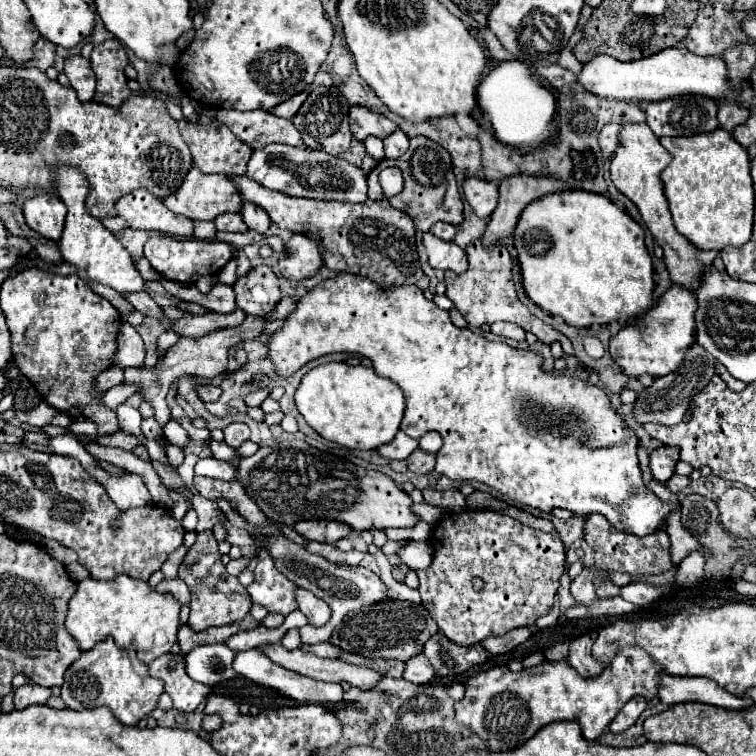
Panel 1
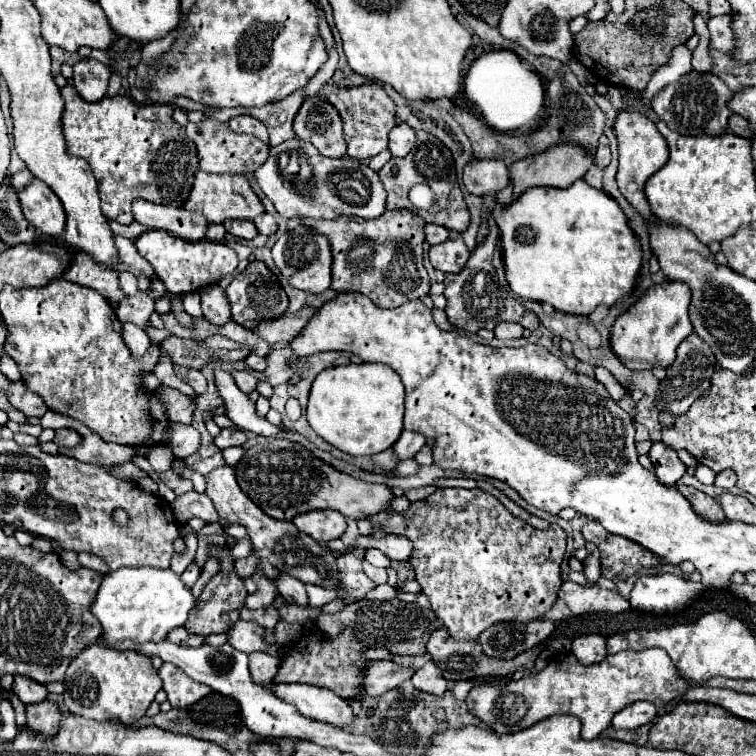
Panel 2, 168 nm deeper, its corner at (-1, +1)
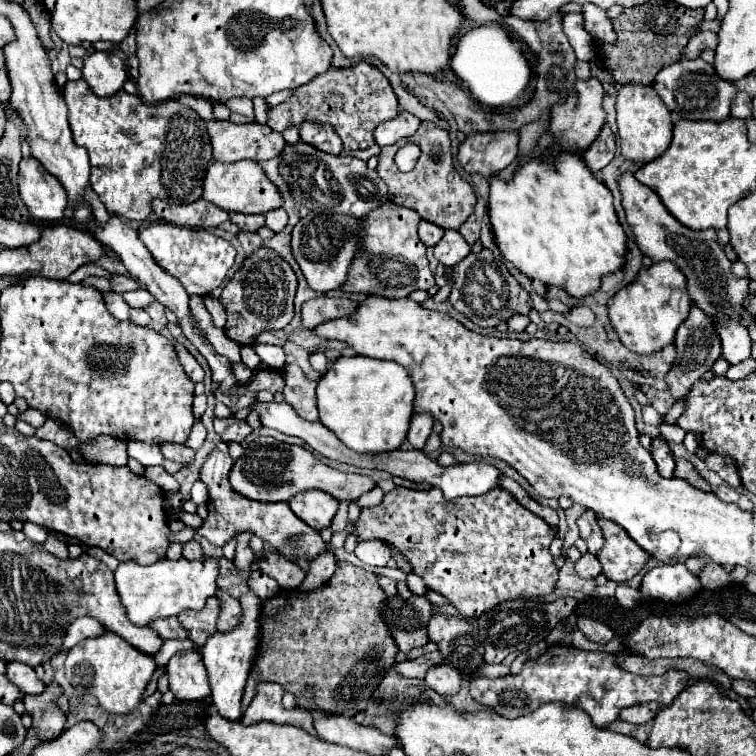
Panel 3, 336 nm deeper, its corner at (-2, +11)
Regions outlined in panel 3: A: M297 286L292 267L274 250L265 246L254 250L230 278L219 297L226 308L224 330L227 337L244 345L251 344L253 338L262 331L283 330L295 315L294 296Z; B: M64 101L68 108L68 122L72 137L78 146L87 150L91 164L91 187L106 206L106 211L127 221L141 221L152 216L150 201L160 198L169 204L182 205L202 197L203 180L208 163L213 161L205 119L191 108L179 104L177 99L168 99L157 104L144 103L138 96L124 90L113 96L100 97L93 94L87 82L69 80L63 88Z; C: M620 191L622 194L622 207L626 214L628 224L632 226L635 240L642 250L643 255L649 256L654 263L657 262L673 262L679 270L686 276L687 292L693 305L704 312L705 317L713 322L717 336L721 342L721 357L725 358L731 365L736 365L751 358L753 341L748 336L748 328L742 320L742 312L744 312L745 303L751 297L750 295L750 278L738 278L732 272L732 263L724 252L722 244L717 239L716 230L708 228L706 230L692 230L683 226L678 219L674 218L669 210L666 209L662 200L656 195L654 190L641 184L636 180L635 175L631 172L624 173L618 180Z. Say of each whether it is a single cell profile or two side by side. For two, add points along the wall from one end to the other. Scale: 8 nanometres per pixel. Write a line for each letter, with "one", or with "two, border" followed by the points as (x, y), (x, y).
A: one
B: one
C: one

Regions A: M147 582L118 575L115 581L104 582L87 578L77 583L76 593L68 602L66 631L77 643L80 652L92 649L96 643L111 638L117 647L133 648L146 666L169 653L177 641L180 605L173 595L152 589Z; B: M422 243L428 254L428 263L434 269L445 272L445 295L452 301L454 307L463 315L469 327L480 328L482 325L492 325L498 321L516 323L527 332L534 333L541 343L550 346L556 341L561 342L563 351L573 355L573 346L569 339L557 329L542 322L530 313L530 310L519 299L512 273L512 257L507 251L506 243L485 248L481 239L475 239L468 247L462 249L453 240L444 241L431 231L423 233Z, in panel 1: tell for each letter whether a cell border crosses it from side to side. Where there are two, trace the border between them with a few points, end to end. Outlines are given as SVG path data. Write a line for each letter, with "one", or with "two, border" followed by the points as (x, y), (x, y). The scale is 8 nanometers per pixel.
A: one
B: two, border (465, 249), (468, 262), (466, 269), (461, 273), (450, 269), (444, 271)

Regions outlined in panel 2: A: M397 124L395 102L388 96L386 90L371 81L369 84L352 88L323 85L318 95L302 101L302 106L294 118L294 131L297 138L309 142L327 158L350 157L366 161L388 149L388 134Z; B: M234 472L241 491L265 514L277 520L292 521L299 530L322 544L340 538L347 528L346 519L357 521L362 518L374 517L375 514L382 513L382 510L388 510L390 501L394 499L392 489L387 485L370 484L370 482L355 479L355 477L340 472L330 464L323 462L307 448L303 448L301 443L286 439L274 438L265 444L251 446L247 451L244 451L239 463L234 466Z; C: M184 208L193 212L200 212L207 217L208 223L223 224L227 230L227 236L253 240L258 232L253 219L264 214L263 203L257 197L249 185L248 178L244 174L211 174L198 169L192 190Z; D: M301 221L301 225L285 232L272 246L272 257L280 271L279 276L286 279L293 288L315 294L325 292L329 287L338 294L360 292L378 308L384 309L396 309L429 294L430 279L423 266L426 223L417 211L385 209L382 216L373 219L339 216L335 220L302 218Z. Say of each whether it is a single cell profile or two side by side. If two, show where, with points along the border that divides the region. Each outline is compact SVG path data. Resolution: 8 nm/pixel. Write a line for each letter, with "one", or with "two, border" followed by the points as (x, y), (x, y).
A: two, border (319, 94), (336, 110), (340, 117), (343, 139), (346, 146), (346, 156)
B: two, border (346, 518), (334, 509), (325, 508), (298, 513), (292, 520)
C: two, border (251, 221), (236, 218), (225, 220), (222, 223)
D: two, border (301, 224), (316, 229), (330, 244), (332, 256), (330, 286)

